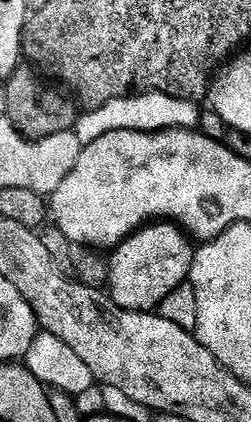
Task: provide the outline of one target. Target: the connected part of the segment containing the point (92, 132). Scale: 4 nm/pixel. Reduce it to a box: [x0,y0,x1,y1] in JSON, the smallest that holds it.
[73,92,203,146]

